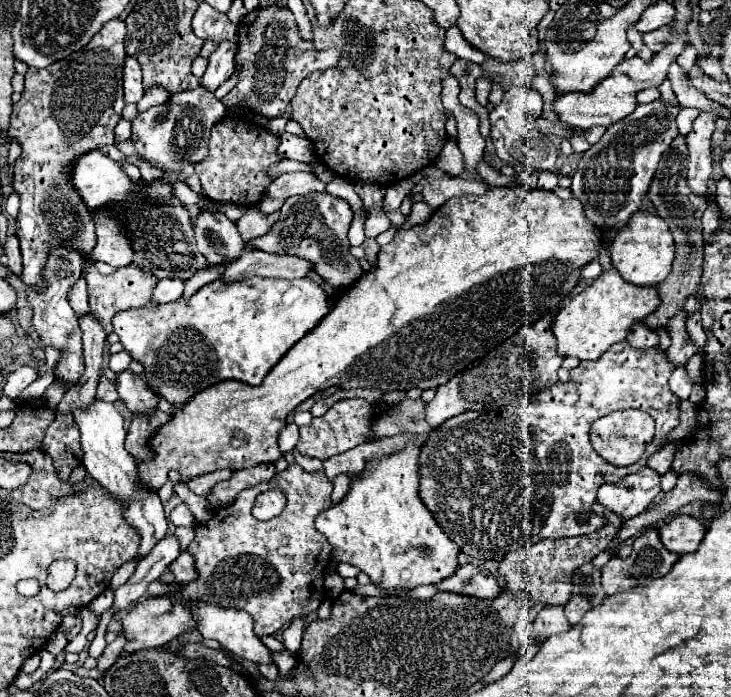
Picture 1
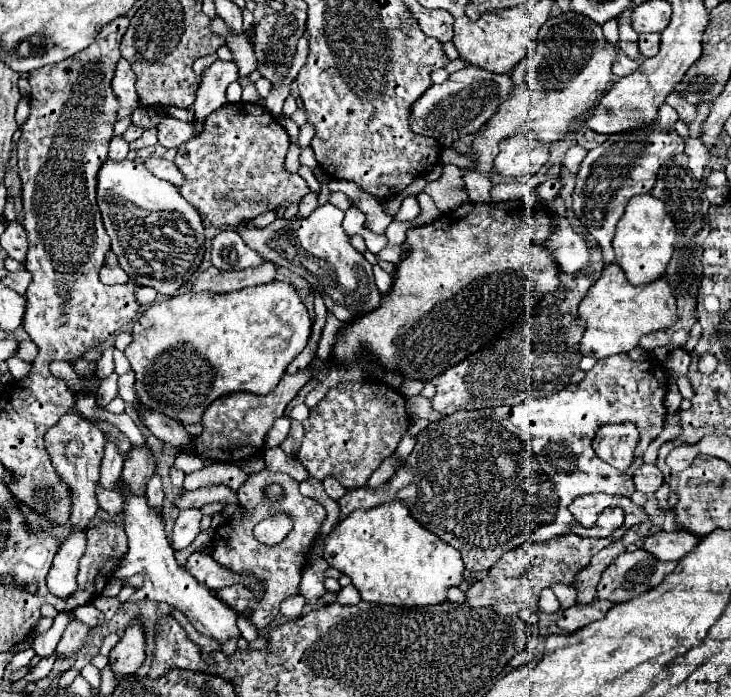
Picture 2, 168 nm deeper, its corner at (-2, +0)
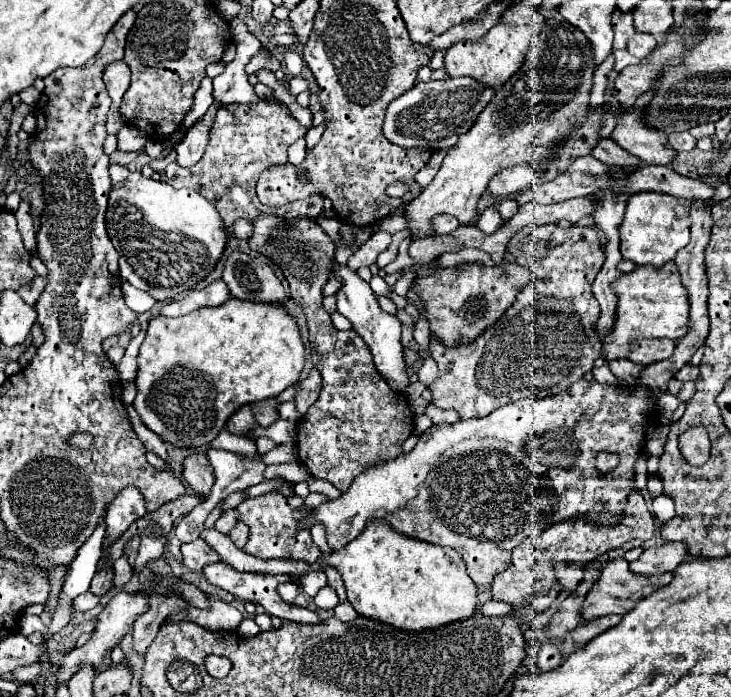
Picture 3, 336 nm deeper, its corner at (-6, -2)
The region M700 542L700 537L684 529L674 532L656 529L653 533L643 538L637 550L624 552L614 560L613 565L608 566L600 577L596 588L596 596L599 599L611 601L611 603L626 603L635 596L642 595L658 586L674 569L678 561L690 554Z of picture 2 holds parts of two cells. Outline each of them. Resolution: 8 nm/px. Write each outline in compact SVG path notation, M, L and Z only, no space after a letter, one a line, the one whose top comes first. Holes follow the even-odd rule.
M660 528L643 538L639 546L651 553L655 559L678 563L694 550L698 542L700 542L699 536L684 531L684 529L667 532Z
M640 546L633 552L624 552L614 560L613 565L608 566L600 577L596 588L596 596L599 599L611 601L611 603L626 603L627 600L634 599L635 596L642 595L652 588L658 586L674 569L677 562L662 562L655 559L651 553L645 551Z

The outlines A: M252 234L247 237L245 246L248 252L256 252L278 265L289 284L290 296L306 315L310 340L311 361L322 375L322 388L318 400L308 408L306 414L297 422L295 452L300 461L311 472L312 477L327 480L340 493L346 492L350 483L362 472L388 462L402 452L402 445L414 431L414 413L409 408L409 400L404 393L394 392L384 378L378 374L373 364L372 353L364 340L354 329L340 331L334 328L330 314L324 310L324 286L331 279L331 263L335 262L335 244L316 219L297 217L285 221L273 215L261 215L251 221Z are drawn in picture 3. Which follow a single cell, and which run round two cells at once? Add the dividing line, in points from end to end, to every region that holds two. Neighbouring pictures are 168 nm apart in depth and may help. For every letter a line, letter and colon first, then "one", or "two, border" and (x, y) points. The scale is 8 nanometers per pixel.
A: one

